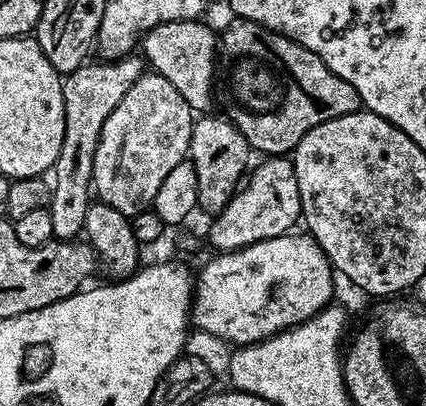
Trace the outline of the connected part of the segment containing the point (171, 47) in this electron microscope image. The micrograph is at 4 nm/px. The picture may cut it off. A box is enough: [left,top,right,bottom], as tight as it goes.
[141,20,218,112]

